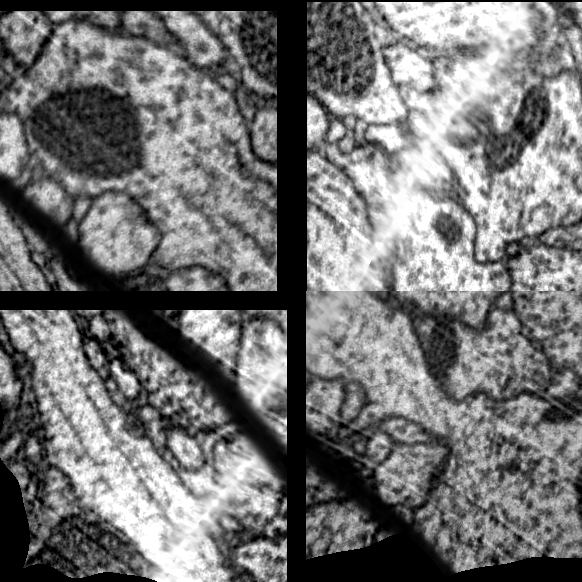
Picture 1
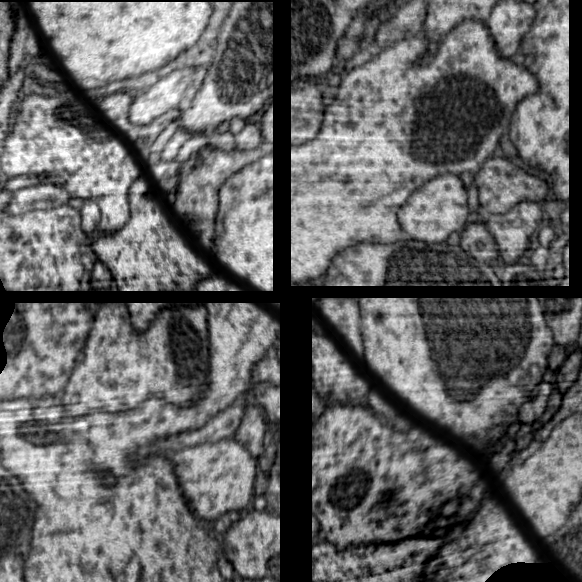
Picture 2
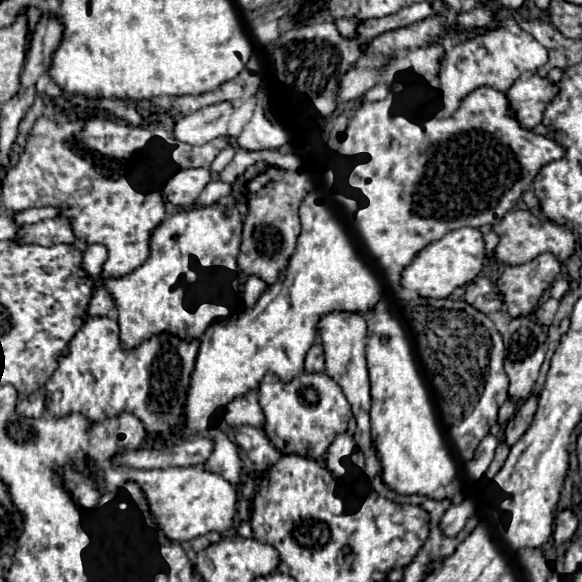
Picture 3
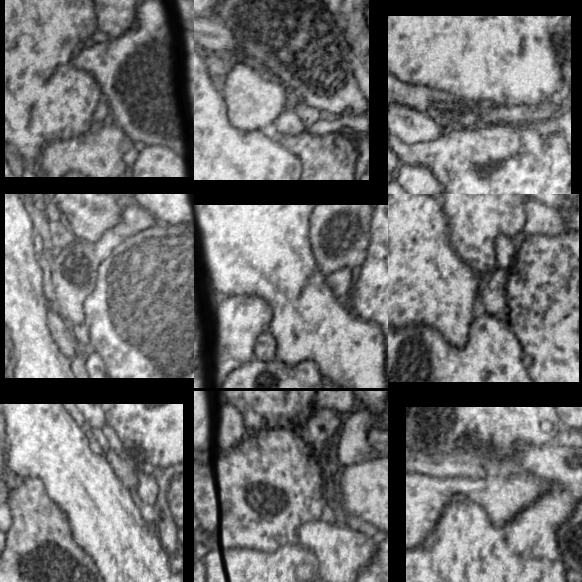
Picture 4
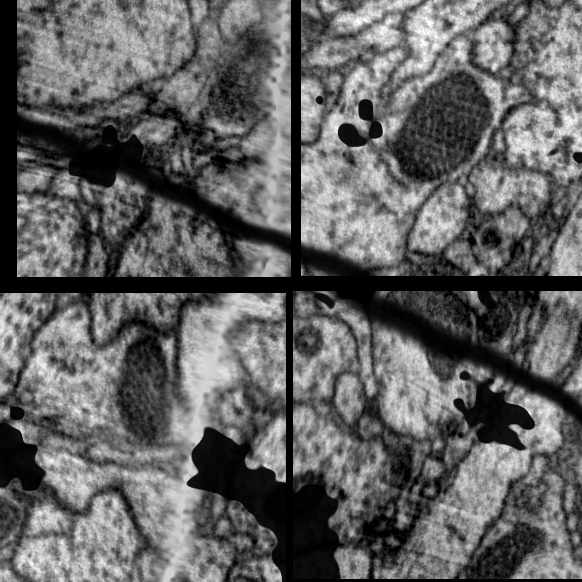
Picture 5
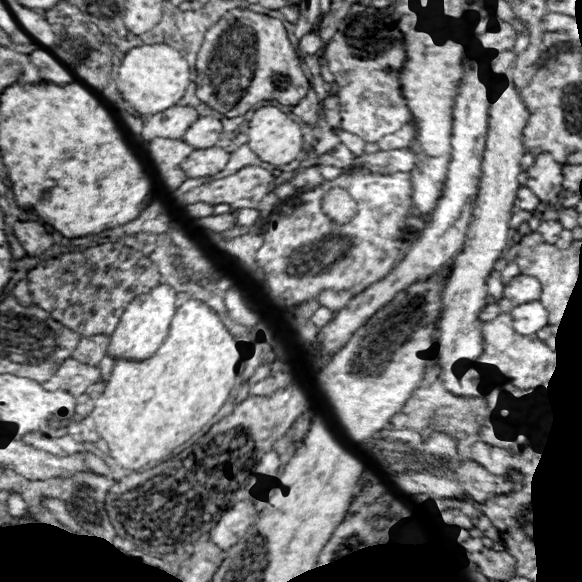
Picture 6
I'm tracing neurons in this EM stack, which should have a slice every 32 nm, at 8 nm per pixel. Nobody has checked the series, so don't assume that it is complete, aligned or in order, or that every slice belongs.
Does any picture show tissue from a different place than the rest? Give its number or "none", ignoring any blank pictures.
6

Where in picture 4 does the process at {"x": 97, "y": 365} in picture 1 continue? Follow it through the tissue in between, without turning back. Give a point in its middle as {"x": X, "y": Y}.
{"x": 59, "y": 330}

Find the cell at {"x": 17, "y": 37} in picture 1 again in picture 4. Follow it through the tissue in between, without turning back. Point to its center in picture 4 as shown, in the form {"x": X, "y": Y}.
{"x": 113, "y": 4}

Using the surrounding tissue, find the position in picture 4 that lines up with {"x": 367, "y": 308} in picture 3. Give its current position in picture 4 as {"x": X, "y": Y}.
{"x": 221, "y": 292}

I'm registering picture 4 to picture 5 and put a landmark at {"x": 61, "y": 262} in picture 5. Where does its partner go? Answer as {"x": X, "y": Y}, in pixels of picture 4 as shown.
{"x": 534, "y": 298}

